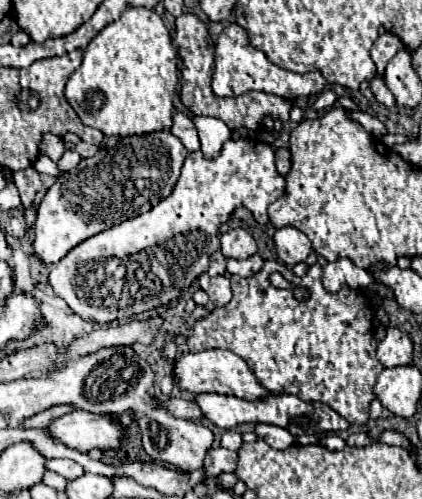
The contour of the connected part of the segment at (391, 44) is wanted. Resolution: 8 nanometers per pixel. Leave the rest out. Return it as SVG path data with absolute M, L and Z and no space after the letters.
M385 32L383 36L377 38L377 42L371 48L371 58L375 63L377 72L383 72L383 68L389 64L389 61L399 50L403 48L401 38L397 38L391 32Z

